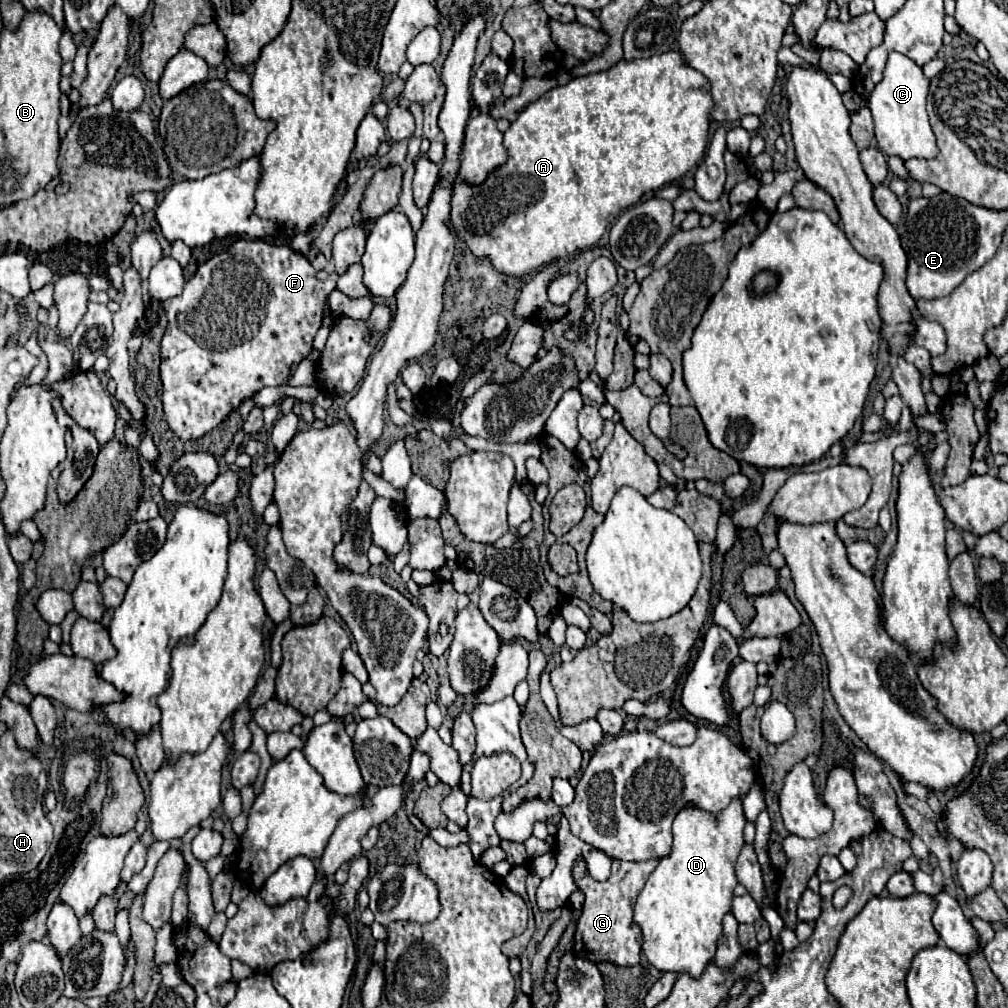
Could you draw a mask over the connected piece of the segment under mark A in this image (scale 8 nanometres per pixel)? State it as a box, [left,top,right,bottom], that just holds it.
[451,51,715,277]

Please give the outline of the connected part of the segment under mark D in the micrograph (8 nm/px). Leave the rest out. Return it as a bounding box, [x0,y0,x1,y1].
[635,797,747,977]

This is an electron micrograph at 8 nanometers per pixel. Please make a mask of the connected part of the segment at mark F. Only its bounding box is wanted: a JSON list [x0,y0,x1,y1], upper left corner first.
[161,239,339,441]

